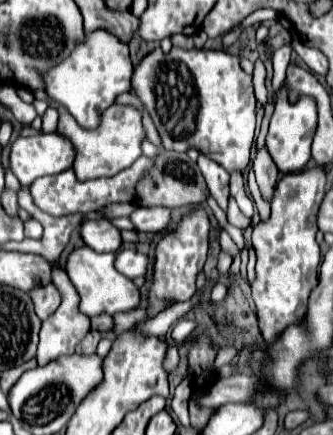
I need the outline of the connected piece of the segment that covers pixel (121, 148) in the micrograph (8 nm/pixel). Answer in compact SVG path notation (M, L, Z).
M42 90L32 91L36 99L42 99L49 103L50 107L59 111L59 127L57 133L63 133L71 143L75 145L75 163L73 171L79 181L87 179L99 179L99 177L111 177L135 163L141 155L141 143L147 139L145 129L143 129L143 113L135 109L133 105L111 105L103 113L103 121L97 129L83 129L69 113L65 113L65 107L49 99L47 94Z

